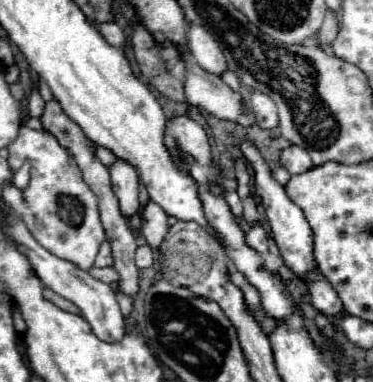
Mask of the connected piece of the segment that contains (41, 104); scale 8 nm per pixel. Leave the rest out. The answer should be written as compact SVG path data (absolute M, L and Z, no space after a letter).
M33 88L33 90L31 90L31 94L29 94L29 100L27 100L29 116L33 116L33 118L41 118L43 108L45 108L45 100L41 98L39 90L37 90L37 88Z

